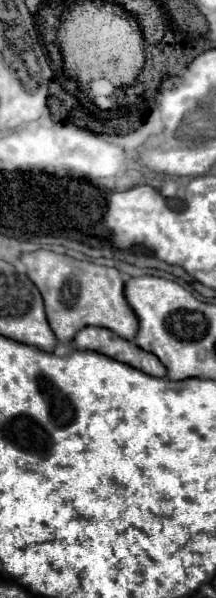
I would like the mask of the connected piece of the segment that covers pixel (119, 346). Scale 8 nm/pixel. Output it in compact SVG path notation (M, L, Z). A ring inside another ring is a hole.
M87 326L83 330L79 330L73 338L75 348L79 350L95 350L101 352L109 358L115 358L119 362L125 362L145 374L157 376L157 378L165 378L167 370L165 366L159 362L159 358L151 352L141 350L135 342L123 340L119 338L115 332L107 330L107 328L97 328L97 326Z

